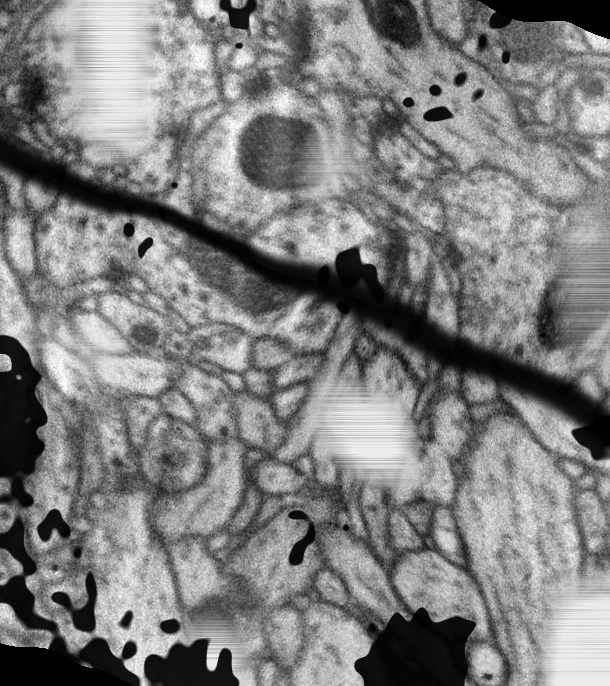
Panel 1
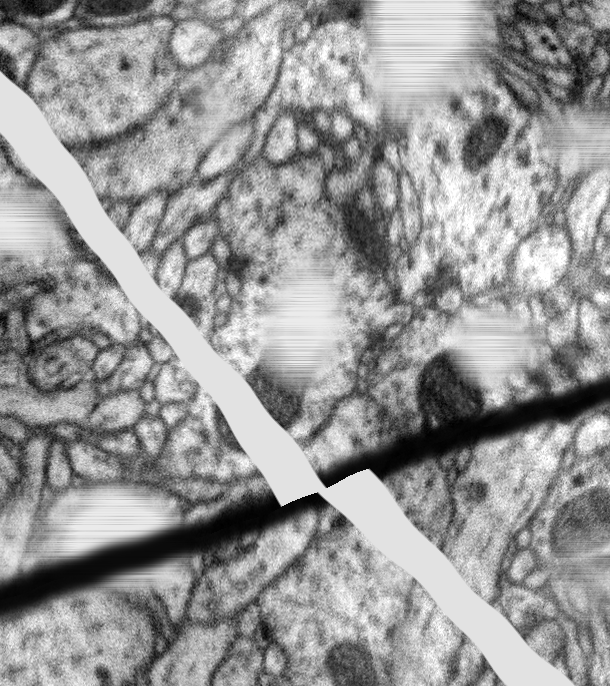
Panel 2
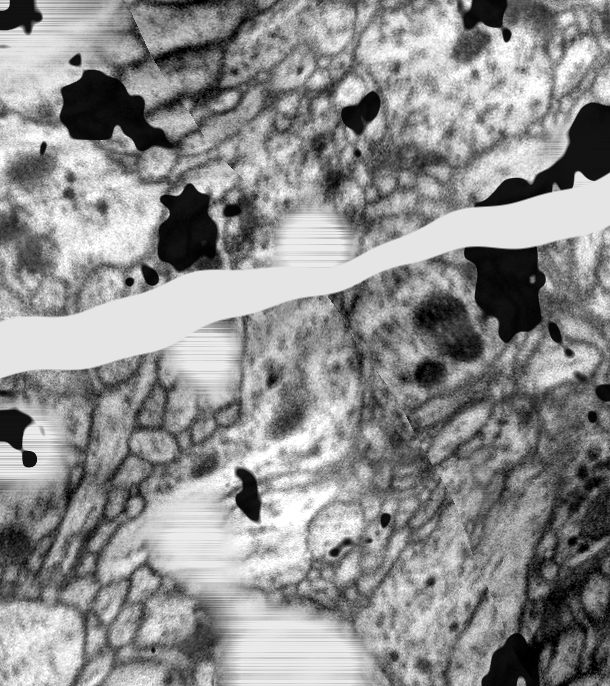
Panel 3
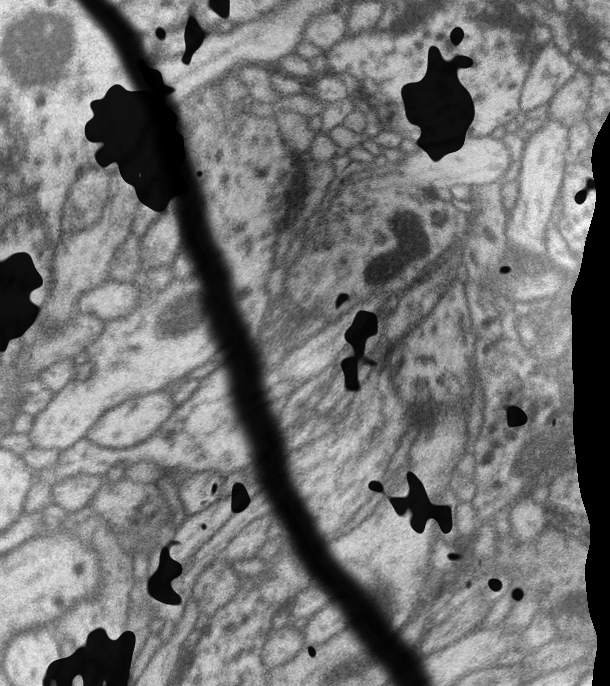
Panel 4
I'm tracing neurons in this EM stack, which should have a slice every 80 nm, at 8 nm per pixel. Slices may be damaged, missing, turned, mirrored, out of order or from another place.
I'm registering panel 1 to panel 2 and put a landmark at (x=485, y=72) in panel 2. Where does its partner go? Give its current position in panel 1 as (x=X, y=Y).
(x=41, y=32)

